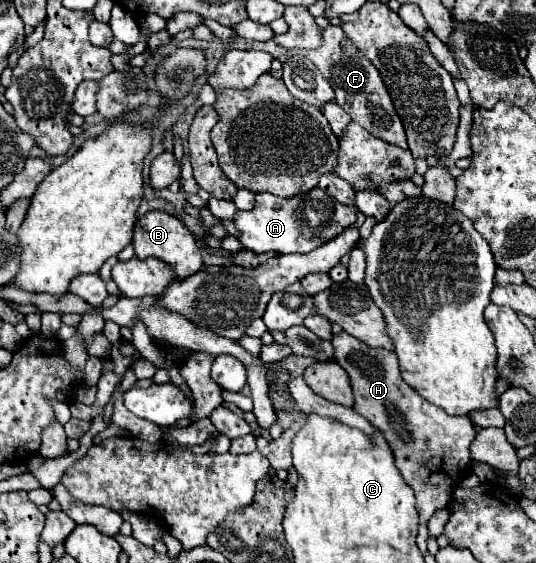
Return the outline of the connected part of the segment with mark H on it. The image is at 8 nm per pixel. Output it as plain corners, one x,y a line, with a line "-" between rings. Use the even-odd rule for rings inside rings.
342,332
332,338
334,360
348,372
352,390
354,390
354,410
362,414
368,422
380,428
394,452
396,466
402,472
404,480
416,492
416,510
420,524
428,524
434,512
448,508
452,490
470,468
470,444
476,438
476,428
468,416
448,416
444,410
416,394
408,386
398,370
398,358
394,352
384,348
370,348
358,338
-
378,366
378,368
372,368
-
396,410
406,420
406,430
410,440
402,440
392,426
392,412
-
474,434
474,436
472,436

